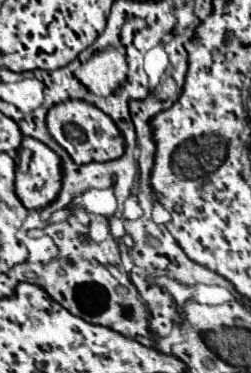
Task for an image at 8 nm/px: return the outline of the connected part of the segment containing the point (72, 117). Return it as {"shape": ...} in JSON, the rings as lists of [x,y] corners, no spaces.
{"shape":[[[69,99],[69,101],[53,105],[45,117],[45,123],[47,123],[47,131],[51,133],[51,137],[69,153],[69,157],[77,165],[85,165],[91,161],[99,161],[99,163],[113,161],[113,159],[119,159],[125,151],[125,141],[119,129],[115,127],[113,119],[105,115],[99,107],[87,101]]]}

